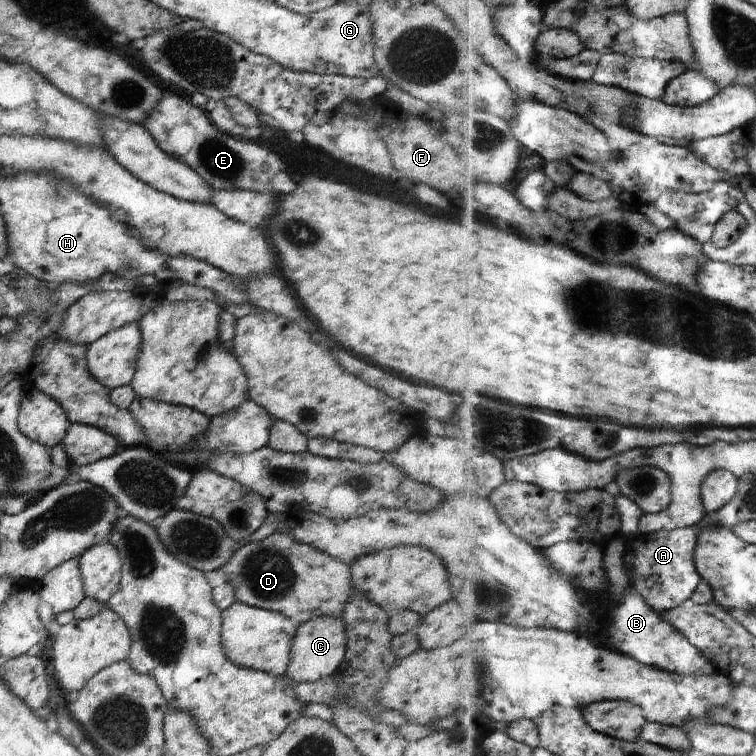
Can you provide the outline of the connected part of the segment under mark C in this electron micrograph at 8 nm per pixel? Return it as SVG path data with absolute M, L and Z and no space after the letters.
M316 617L301 624L291 644L290 662L285 674L295 683L316 682L333 675L342 664L346 654L346 631L343 619Z

